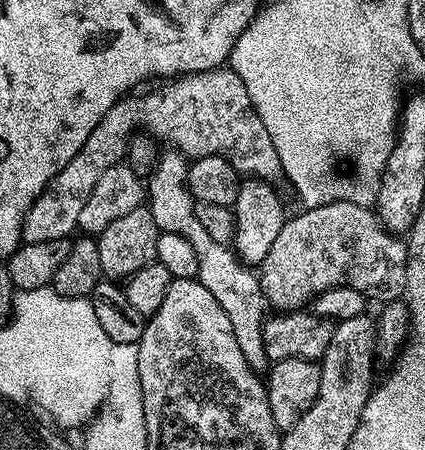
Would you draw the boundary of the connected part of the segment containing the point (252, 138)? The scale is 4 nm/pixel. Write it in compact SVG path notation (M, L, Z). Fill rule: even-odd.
M222 66L215 71L181 75L165 83L168 84L161 91L152 91L149 95L132 93L119 99L110 113L94 125L90 137L86 137L86 145L78 149L70 165L58 172L32 202L20 230L23 242L68 239L71 231L77 230L78 213L82 213L90 189L98 185L98 177L102 177L106 169L115 167L125 158L129 139L139 131L160 141L165 139L168 142L165 144L182 152L189 160L217 155L230 161L241 176L264 179L271 184L283 176L283 167L270 134L255 111L238 73Z

